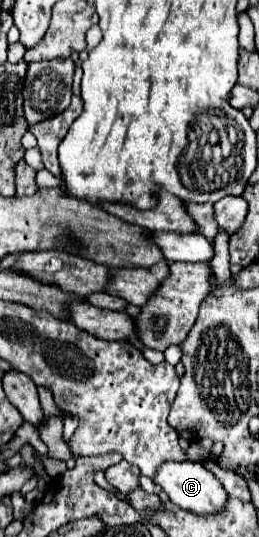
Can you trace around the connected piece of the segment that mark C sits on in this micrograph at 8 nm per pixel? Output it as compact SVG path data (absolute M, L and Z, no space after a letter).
M165 462L157 470L157 476L153 476L153 482L163 488L163 492L169 496L173 504L185 510L193 510L197 514L215 514L217 510L225 508L227 492L221 486L221 482L209 472L205 466L197 462Z

